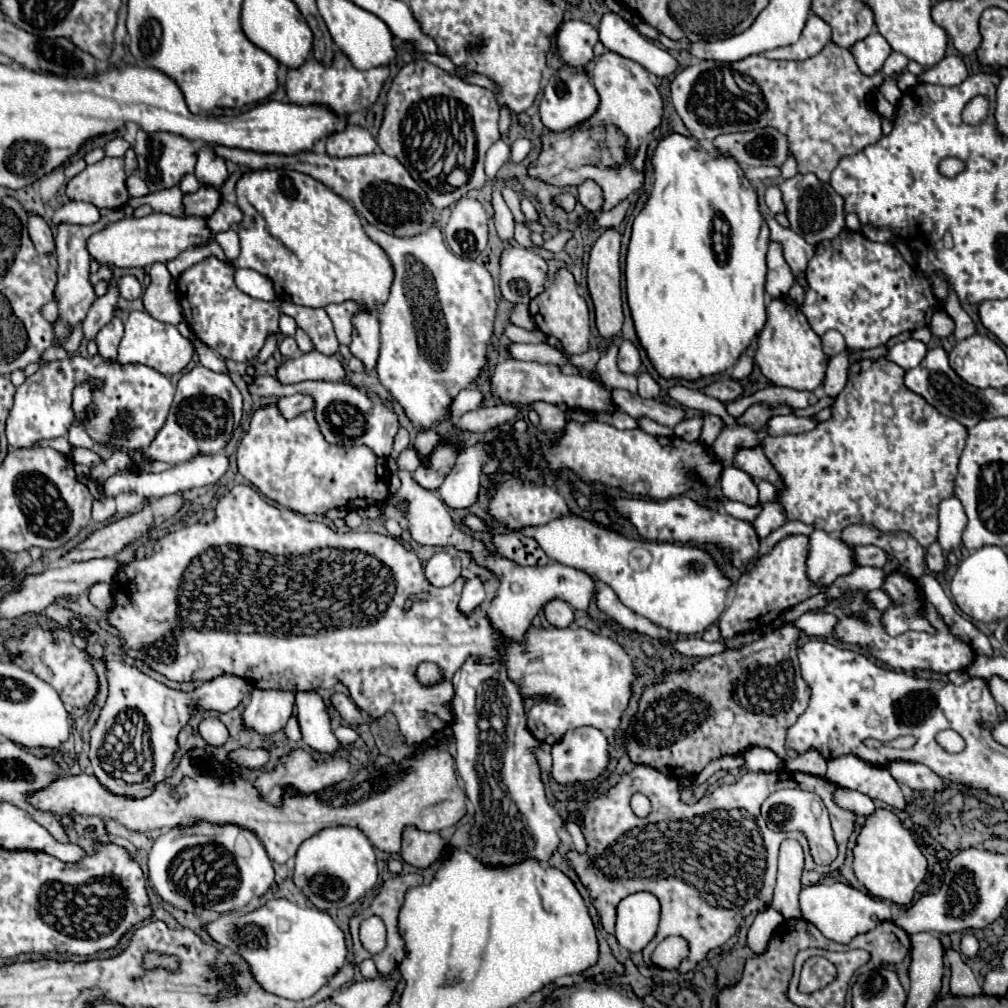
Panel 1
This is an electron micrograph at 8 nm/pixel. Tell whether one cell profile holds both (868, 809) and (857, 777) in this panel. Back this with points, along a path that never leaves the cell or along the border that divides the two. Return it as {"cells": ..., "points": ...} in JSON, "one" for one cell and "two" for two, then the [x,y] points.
{"cells":"two","points":[[839,788],[853,789],[854,791],[859,791],[860,793],[864,793],[864,795],[868,795],[868,797],[871,797],[874,801]]}

